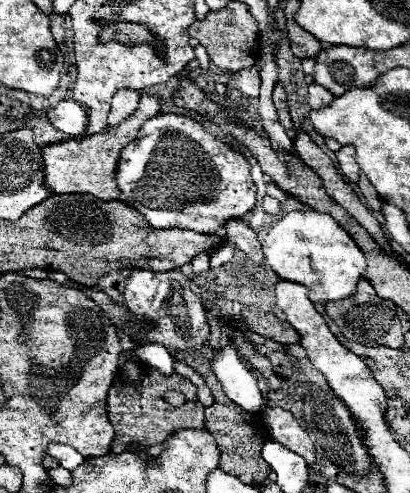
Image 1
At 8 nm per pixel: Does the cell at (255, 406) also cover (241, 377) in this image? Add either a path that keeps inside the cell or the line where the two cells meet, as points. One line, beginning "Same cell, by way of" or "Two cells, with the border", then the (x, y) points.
Same cell, by way of (244, 392)

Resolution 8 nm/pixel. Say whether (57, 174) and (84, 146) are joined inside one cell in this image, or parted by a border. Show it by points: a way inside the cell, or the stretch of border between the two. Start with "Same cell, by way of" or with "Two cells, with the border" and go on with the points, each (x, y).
Same cell, by way of (76, 167)

